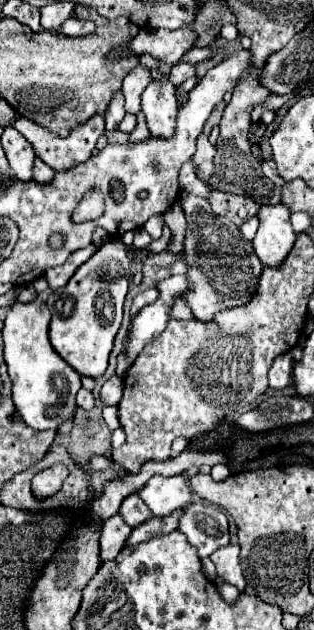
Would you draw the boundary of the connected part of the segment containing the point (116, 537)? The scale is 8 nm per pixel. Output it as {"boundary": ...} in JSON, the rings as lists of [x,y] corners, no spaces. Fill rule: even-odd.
{"boundary":[[[119,514],[113,516],[111,520],[107,520],[101,528],[101,540],[99,540],[101,562],[115,560],[115,556],[121,552],[129,534],[131,534],[131,528],[121,520]]]}

